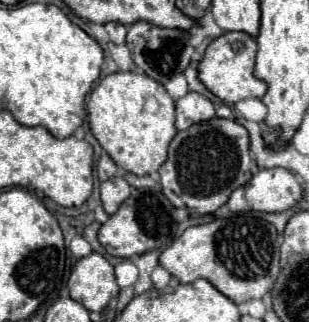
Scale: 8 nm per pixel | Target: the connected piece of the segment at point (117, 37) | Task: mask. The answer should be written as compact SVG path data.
M107 22L107 24L105 24L105 30L109 32L113 44L125 44L125 34L127 34L127 26L125 26L125 24Z

